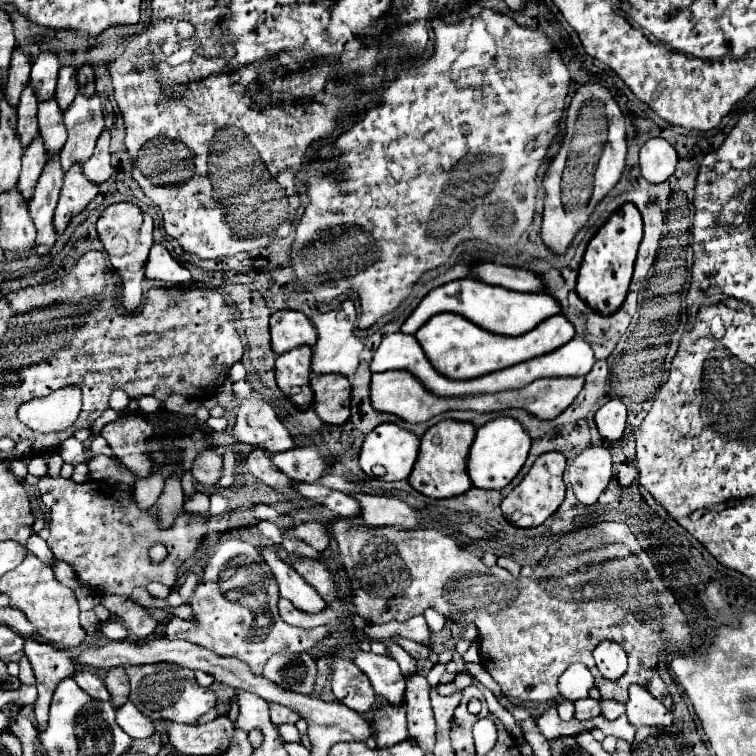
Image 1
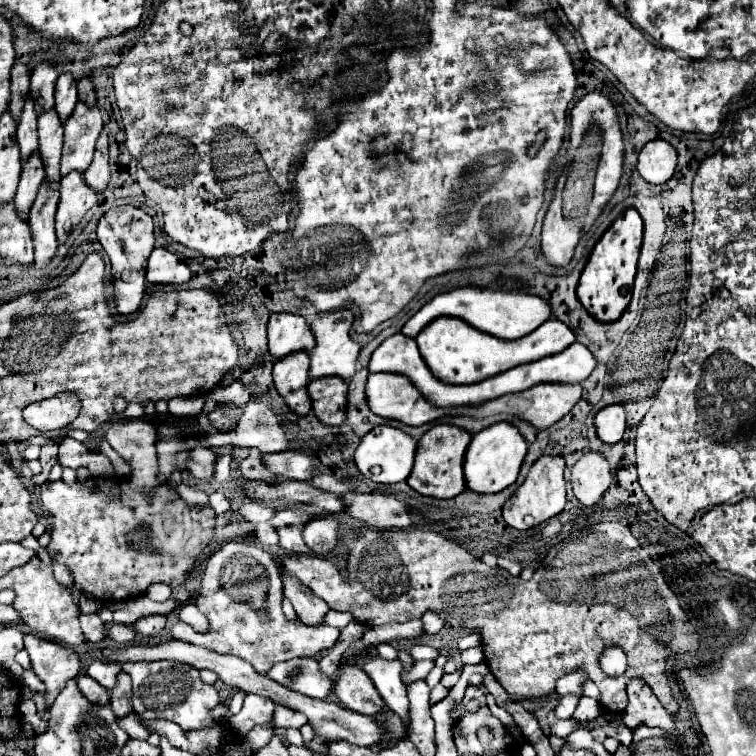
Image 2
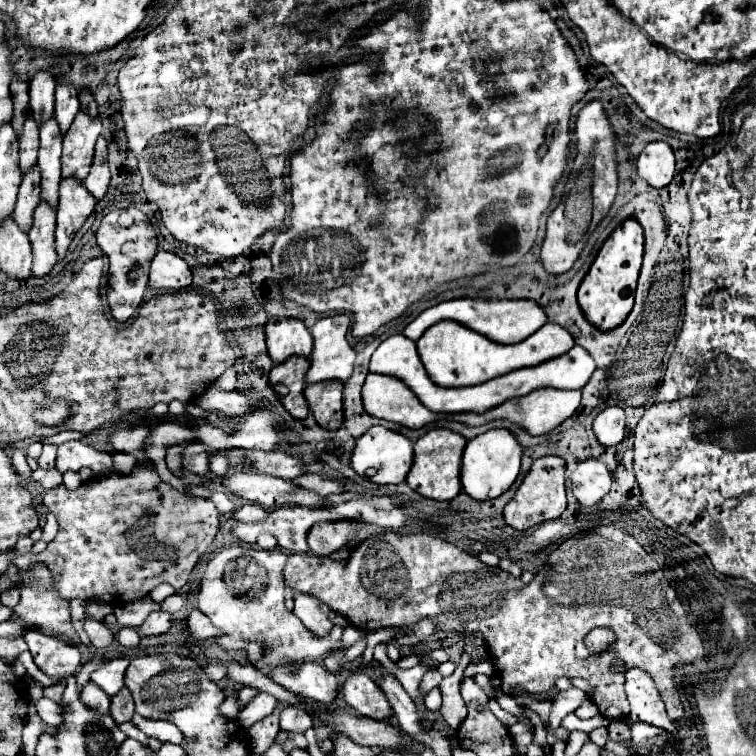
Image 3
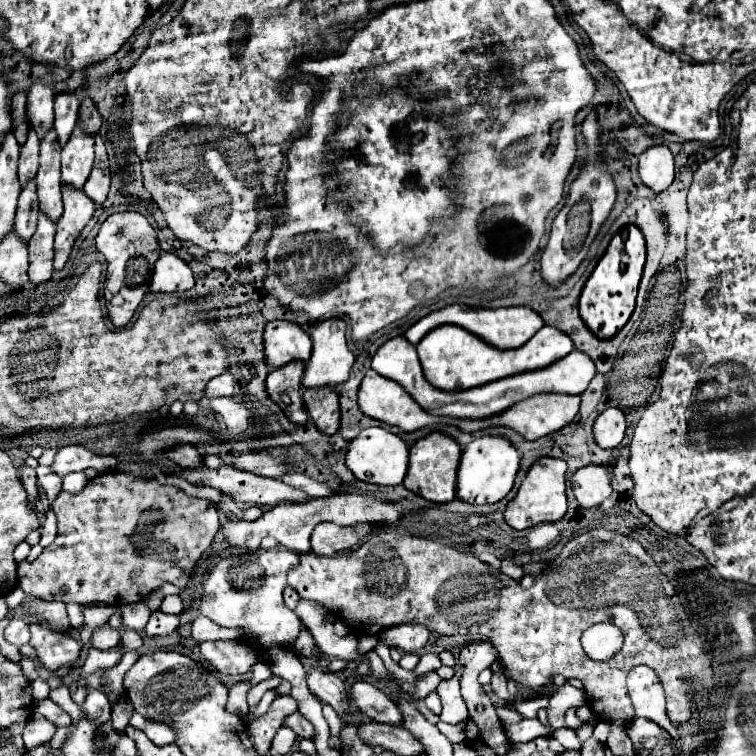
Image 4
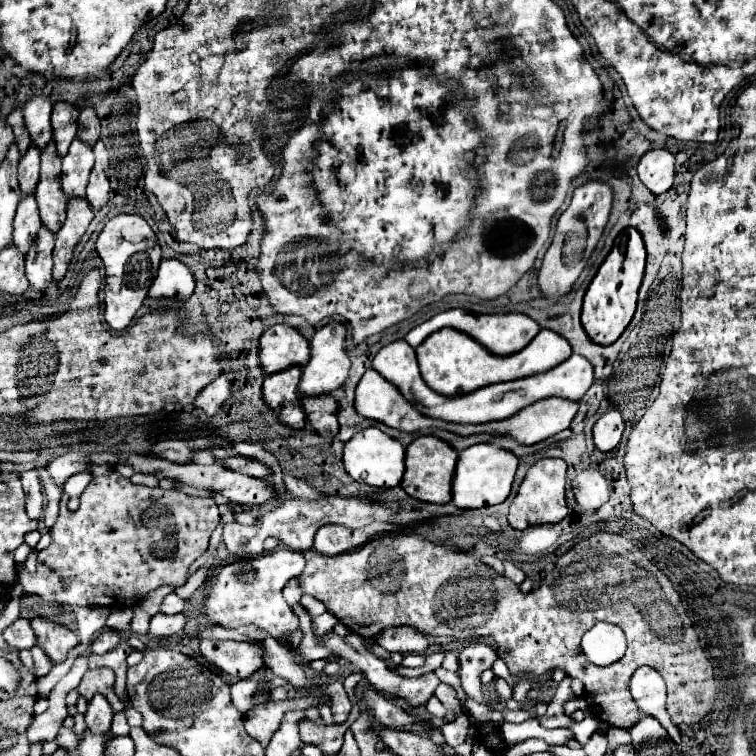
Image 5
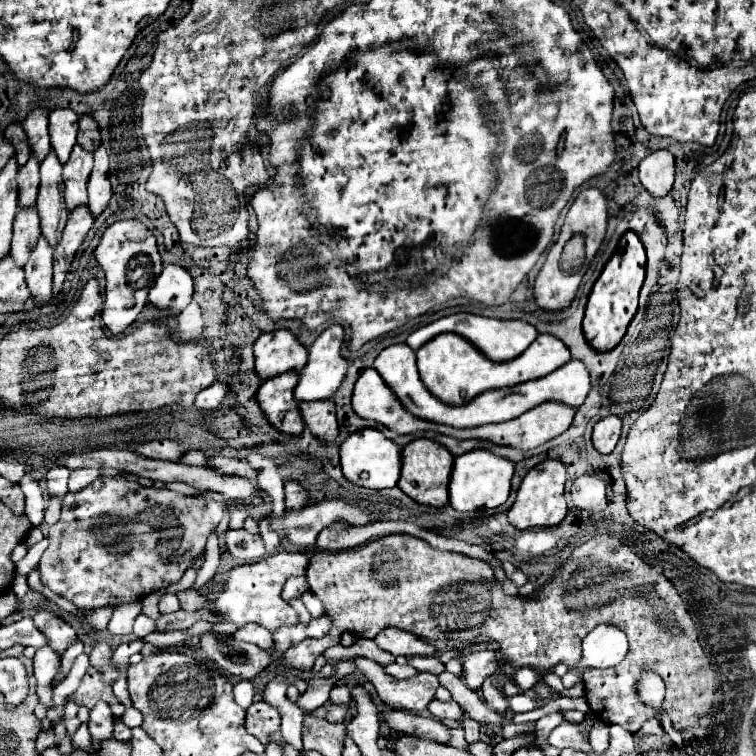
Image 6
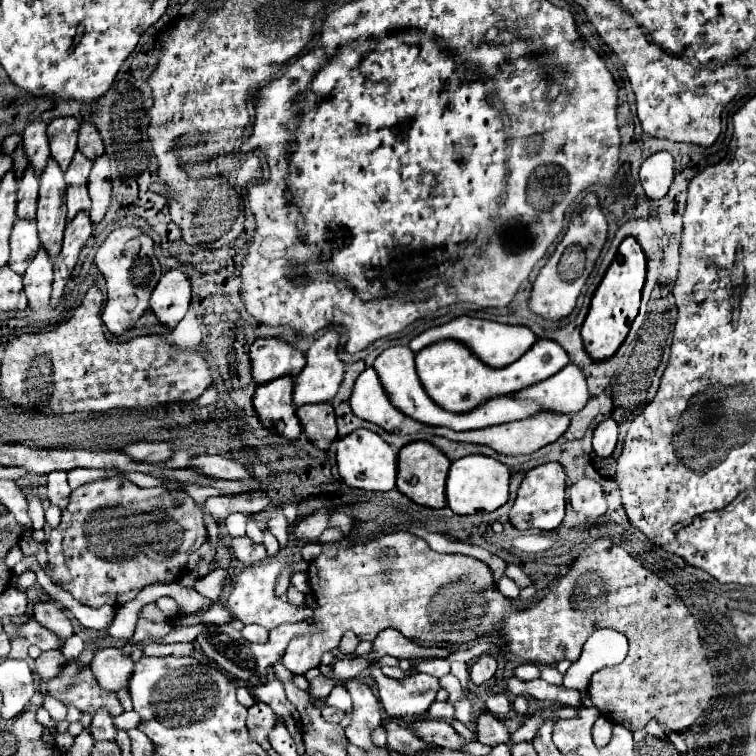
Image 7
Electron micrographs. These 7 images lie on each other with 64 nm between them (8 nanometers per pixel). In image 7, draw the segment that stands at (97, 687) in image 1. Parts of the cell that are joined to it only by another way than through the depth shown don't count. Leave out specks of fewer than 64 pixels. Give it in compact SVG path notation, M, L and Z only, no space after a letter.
M102 708L100 712L96 712L96 714L92 716L90 734L94 736L94 740L114 740L114 736L116 736L116 726L114 726L114 722L112 722L112 716L106 712L106 708Z

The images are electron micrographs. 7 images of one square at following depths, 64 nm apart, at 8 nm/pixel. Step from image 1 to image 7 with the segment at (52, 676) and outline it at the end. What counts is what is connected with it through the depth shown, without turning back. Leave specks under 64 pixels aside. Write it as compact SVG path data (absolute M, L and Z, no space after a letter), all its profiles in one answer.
M40 602L34 608L34 618L36 618L36 622L40 626L48 628L50 632L54 632L60 638L62 644L70 636L74 636L74 628L72 628L70 620L62 614L62 608L60 606L54 606L54 604L48 604L48 602Z

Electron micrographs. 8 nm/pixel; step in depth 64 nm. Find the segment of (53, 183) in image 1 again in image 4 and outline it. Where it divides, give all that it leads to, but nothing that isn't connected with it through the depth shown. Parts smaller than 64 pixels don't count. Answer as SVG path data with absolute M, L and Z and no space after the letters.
M40 212L38 228L36 228L34 236L28 240L28 250L30 250L28 276L30 276L30 282L34 282L34 284L46 282L52 276L54 234L56 234L56 224L44 212Z

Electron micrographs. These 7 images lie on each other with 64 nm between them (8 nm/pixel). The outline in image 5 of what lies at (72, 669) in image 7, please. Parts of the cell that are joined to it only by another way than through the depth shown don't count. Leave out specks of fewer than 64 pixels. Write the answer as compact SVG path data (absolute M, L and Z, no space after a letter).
M110 668L88 670L84 674L84 678L82 678L82 686L78 688L78 692L86 700L90 700L94 694L106 696L106 700L110 702L110 706L112 706L114 712L118 712L118 710L124 708L124 702L114 692L114 672Z

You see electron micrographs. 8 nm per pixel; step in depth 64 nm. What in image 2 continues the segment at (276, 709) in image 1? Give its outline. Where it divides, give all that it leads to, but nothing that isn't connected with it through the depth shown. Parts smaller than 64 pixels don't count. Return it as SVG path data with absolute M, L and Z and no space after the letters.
M276 706L272 722L276 728L300 728L302 724L306 724L306 716L302 716L300 712L286 708L286 706Z

